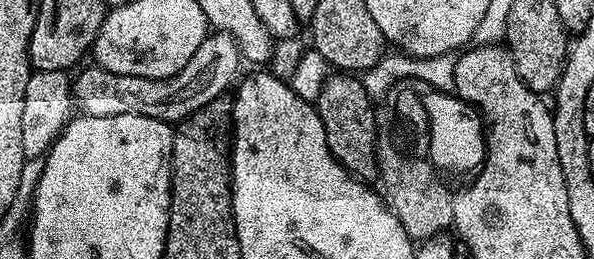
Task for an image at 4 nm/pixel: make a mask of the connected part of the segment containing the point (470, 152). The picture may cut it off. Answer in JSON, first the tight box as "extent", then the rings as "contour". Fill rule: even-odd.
{"extent":[423,90,486,172],"contour":[[[437,90],[424,94],[423,106],[427,113],[431,164],[442,172],[478,170],[486,157],[486,130],[478,108],[456,94]]]}

